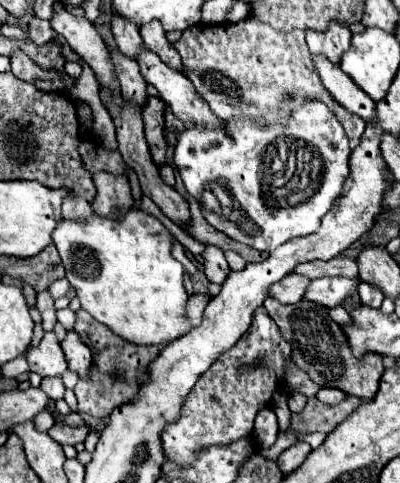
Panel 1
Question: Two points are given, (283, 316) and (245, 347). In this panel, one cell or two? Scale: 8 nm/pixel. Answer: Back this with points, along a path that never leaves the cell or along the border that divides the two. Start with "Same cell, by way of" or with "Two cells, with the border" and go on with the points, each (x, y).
Two cells, with the border (263, 307), (267, 310), (270, 318), (274, 320), (276, 326), (278, 326), (282, 338), (288, 344), (291, 344), (291, 360)

